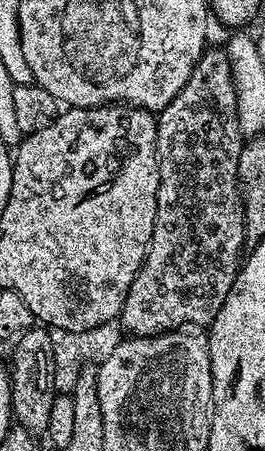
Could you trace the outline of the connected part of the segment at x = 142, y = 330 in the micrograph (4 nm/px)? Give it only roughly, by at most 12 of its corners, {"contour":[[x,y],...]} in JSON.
{"contour":[[226,52],[158,110],[157,215],[118,320],[209,327],[245,249]]}

